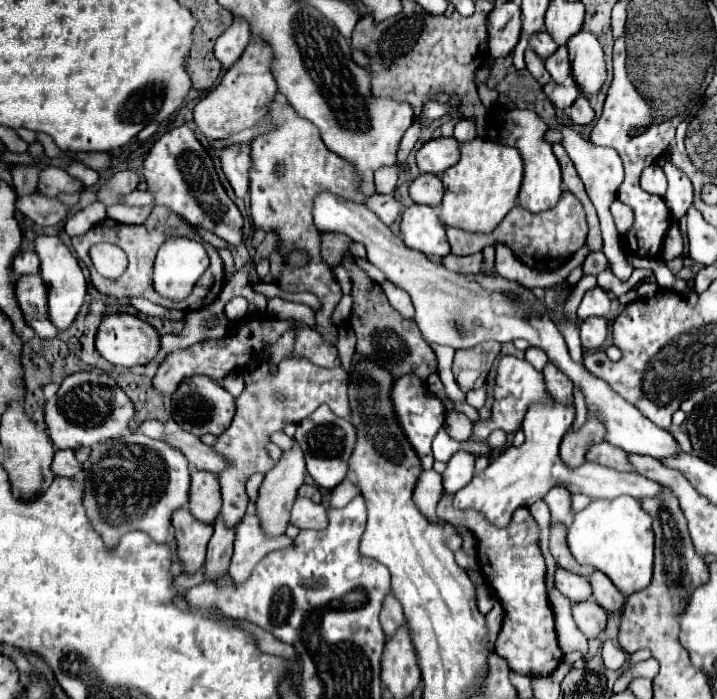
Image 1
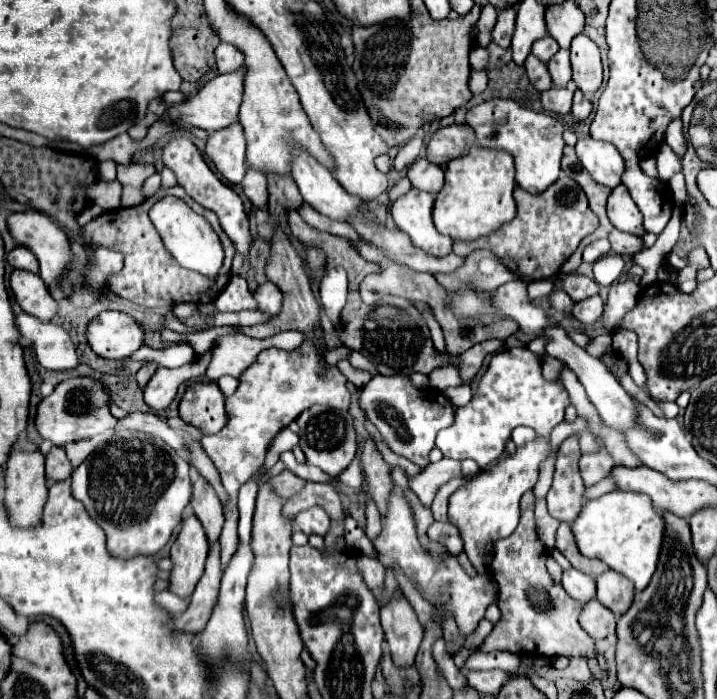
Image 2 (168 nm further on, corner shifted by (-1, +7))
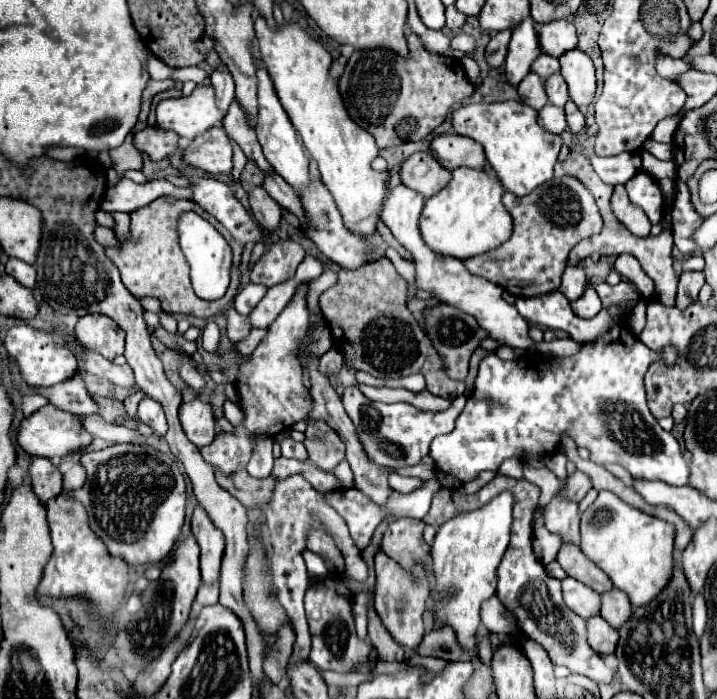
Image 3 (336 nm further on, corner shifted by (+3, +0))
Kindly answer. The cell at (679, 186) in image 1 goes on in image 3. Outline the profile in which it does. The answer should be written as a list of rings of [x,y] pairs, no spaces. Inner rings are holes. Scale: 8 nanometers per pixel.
[[[648,139],[648,143],[644,143],[644,149],[650,151],[656,159],[660,161],[670,161],[672,159],[672,145],[666,145],[666,143],[656,143],[654,139]]]

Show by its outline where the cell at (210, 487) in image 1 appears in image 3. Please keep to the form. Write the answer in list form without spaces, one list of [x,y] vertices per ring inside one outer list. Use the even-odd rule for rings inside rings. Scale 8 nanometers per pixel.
[[[196,505],[192,513],[192,533],[200,545],[200,571],[202,581],[212,583],[220,577],[220,561],[224,551],[224,535],[214,527],[212,519],[204,511],[204,507]]]

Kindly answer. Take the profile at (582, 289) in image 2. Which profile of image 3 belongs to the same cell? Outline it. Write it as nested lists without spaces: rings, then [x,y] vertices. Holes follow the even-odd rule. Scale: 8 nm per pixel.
[[[580,265],[576,267],[566,267],[564,275],[562,275],[562,285],[560,285],[560,293],[564,293],[570,301],[576,301],[578,297],[582,297],[582,293],[586,291],[588,281],[584,275],[584,269]]]

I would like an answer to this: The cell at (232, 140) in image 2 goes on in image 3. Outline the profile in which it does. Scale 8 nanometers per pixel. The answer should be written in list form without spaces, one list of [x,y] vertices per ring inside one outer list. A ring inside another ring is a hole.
[[[212,127],[204,135],[198,135],[186,149],[184,161],[206,173],[220,175],[232,171],[232,141],[224,127]]]

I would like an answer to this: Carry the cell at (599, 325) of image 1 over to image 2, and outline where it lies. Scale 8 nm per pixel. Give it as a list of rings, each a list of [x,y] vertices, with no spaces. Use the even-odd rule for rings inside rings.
[[[596,294],[596,296],[590,296],[590,298],[584,300],[584,302],[576,302],[572,314],[574,314],[576,320],[582,322],[582,324],[594,324],[594,322],[602,316],[602,310],[604,310],[604,302],[602,302],[602,298]]]

